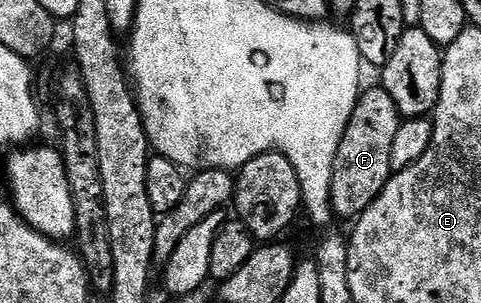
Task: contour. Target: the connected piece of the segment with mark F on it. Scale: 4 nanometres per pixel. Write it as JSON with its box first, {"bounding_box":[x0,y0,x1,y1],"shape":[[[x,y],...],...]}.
{"bounding_box":[329,87,401,219],"shape":[[[382,87],[364,88],[359,94],[359,102],[345,127],[341,147],[337,147],[337,159],[333,159],[333,187],[329,190],[329,209],[339,217],[358,219],[370,205],[381,195],[385,183],[389,183],[393,172],[391,156],[393,139],[401,118],[397,103],[389,96],[389,91]]]}

